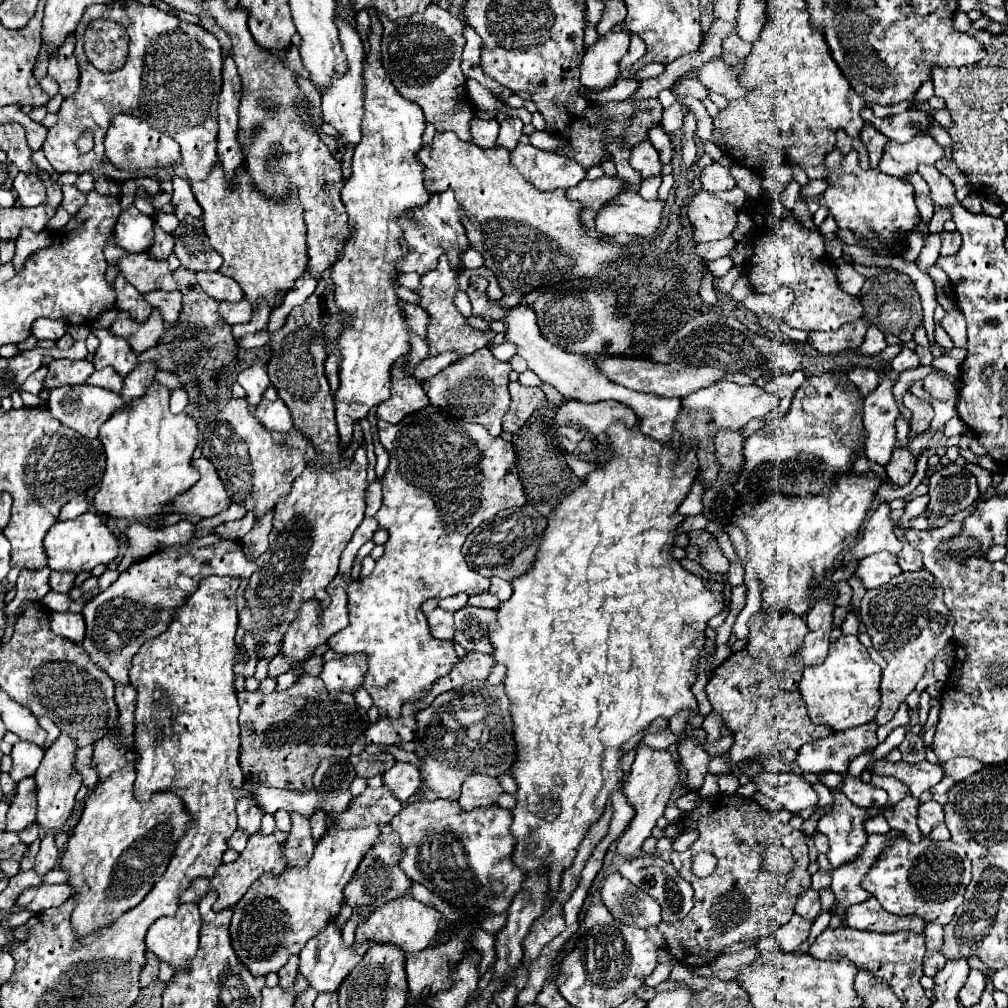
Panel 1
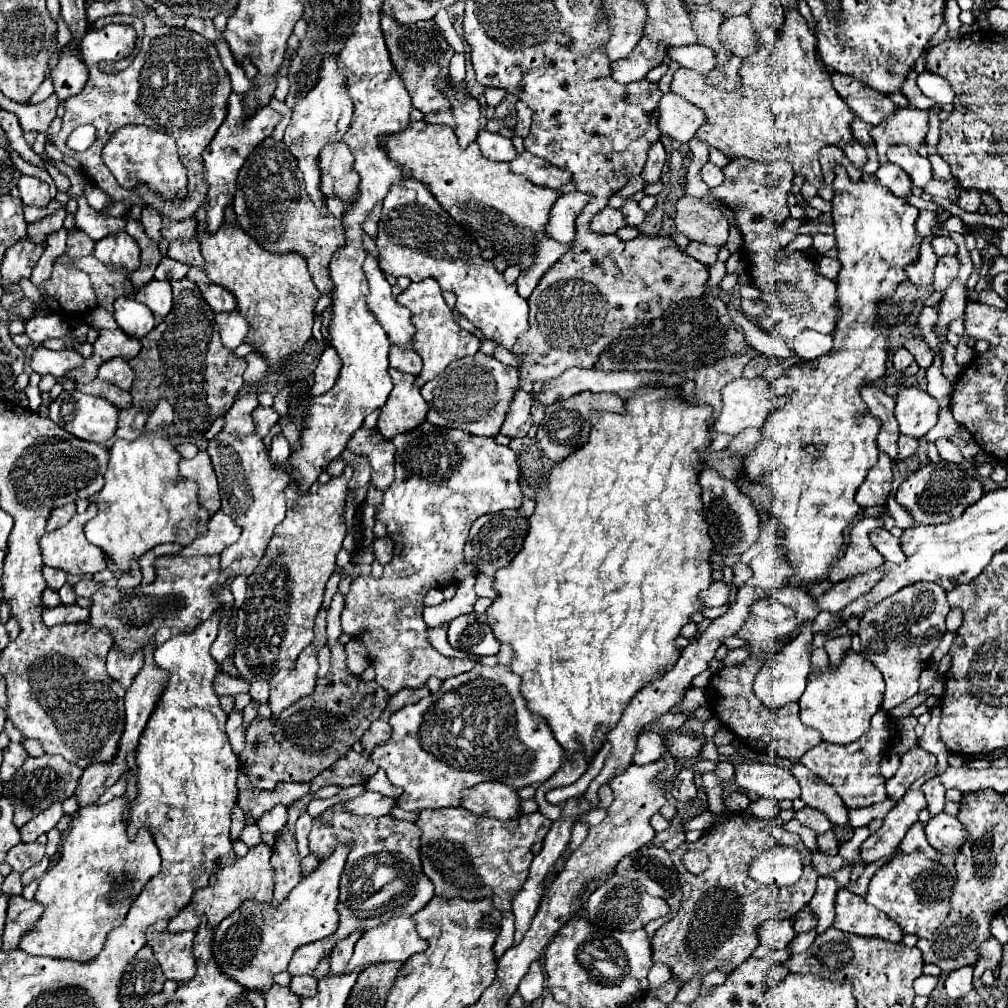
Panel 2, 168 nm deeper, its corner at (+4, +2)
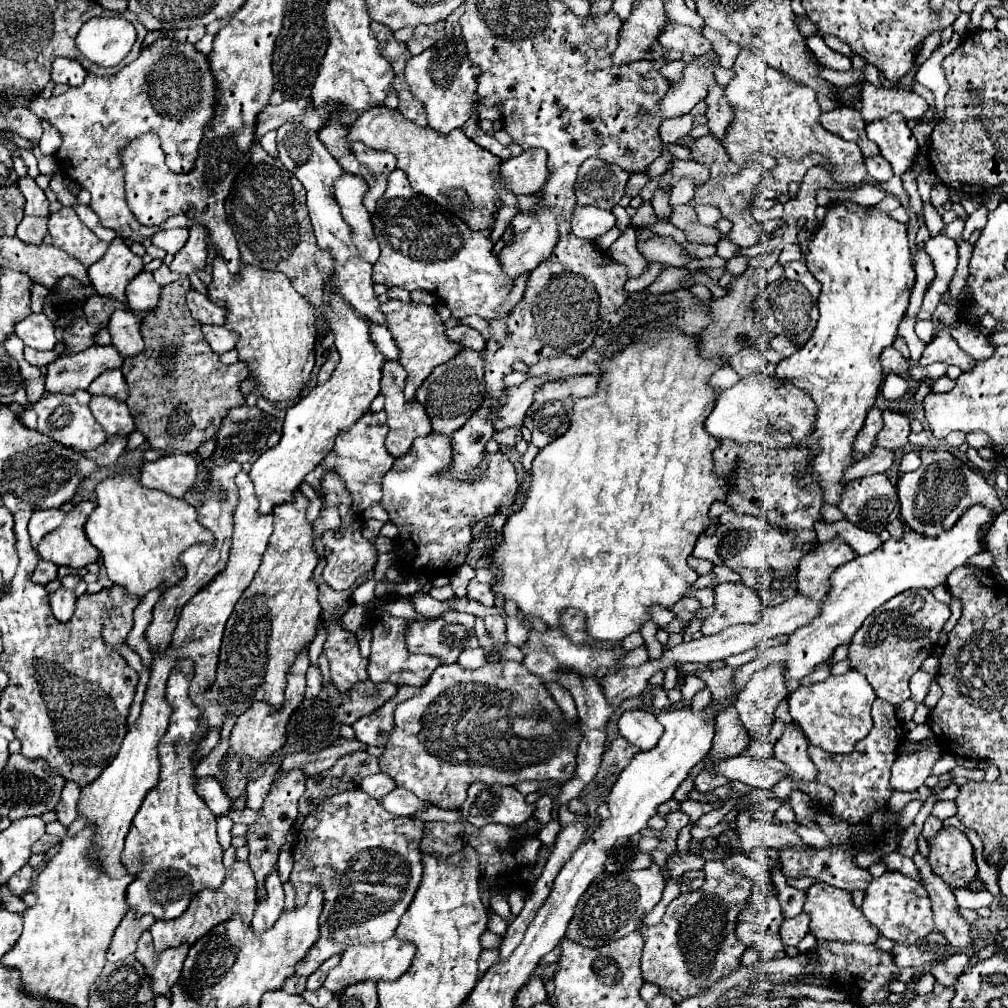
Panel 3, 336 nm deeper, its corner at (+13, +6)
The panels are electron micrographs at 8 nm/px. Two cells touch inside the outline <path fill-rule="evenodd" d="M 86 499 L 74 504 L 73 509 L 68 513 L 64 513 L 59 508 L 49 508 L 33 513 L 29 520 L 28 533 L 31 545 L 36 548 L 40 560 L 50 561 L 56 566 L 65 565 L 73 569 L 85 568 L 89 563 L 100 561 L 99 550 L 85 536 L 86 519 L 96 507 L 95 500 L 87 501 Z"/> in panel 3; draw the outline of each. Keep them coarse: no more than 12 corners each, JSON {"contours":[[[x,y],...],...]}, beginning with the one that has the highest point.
{"contours":[[[95,500],[74,504],[36,547],[40,560],[73,569],[100,561],[85,536]],[[59,508],[33,513],[28,524],[36,548],[45,534],[58,529],[65,514]]]}

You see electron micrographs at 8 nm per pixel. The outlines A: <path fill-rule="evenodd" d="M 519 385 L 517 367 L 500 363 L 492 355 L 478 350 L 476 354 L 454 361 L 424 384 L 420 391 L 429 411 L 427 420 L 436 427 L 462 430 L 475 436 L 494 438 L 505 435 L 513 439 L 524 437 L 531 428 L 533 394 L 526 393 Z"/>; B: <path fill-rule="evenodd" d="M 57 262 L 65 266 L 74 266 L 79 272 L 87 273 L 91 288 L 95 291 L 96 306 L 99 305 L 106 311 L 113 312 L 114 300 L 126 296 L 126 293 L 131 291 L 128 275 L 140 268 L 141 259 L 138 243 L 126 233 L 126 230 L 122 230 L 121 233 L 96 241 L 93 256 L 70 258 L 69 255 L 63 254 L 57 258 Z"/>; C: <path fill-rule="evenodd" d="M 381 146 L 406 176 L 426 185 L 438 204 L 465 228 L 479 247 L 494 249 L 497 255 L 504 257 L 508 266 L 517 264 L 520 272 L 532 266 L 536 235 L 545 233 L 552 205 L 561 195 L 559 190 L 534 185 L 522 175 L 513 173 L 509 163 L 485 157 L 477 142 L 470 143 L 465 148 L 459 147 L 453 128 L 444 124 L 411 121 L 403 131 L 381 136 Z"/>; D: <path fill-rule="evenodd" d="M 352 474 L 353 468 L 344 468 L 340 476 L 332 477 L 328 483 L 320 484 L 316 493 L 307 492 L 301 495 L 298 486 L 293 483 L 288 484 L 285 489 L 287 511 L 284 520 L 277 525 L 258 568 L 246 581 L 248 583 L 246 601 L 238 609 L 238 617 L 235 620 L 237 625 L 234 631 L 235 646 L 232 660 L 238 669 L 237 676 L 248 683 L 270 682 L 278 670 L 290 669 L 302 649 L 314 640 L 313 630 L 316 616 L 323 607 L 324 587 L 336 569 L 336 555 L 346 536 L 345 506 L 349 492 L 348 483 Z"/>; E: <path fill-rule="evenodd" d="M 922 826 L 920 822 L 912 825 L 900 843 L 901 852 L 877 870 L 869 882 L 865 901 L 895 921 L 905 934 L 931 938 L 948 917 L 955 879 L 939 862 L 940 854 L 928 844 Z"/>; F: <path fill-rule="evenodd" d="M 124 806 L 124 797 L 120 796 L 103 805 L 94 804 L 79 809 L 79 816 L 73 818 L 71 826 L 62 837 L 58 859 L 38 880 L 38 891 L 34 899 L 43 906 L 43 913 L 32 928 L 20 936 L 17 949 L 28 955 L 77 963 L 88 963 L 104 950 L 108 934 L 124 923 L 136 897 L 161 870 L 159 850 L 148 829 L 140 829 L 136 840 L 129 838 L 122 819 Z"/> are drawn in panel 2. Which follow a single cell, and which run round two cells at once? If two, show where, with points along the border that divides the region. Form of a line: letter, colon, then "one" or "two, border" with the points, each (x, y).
A: two, border (516, 389), (499, 428), (500, 433)
B: two, border (93, 256), (107, 267), (117, 267), (128, 274)
C: one
D: one
E: two, border (901, 852), (920, 852), (938, 862)
F: one

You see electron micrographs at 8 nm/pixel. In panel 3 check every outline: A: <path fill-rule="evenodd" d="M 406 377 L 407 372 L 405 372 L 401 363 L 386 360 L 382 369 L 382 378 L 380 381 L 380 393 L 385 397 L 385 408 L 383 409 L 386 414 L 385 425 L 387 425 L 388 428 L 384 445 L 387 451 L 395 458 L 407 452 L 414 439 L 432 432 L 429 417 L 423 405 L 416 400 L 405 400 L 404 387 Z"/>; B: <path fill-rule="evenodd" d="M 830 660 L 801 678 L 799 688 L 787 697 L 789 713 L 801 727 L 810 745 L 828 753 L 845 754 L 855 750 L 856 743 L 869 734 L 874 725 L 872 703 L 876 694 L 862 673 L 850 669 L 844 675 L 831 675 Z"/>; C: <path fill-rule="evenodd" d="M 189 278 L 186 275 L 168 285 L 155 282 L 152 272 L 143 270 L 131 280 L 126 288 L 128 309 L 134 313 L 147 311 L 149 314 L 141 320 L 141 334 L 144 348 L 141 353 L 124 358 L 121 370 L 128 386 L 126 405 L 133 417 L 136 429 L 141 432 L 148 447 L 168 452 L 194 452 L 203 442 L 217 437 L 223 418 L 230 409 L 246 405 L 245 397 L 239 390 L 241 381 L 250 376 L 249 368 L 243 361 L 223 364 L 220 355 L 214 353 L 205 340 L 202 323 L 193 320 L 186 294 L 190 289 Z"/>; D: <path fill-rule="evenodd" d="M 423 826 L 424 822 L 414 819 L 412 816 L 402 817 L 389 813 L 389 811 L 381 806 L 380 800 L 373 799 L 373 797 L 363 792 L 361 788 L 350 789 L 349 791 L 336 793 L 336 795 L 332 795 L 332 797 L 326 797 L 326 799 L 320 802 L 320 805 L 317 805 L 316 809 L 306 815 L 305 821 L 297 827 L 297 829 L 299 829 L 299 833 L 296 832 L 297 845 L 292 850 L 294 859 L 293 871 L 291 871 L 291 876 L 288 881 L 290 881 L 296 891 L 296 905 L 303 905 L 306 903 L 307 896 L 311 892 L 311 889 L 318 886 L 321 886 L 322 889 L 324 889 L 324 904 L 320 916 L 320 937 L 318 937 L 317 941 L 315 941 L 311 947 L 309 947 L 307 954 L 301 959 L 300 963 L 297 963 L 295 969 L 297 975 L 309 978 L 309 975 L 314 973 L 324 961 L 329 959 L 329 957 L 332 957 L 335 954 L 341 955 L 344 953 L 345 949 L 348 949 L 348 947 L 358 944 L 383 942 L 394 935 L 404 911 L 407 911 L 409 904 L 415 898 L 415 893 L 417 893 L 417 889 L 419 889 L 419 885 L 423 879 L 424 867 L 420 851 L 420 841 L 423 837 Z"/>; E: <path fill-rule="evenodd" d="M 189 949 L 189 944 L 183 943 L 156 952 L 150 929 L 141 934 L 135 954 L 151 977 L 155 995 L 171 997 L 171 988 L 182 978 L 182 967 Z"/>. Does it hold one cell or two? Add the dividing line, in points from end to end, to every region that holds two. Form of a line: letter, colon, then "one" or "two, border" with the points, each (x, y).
A: one
B: two, border (831, 675), (819, 681), (815, 680), (808, 685), (801, 685)
C: two, border (162, 286), (158, 302), (149, 312)
D: one
E: one

